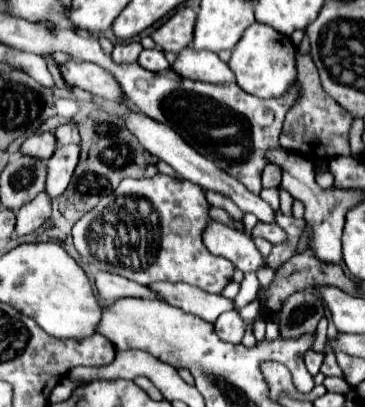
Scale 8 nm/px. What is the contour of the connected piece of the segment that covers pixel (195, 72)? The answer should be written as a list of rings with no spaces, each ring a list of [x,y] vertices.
[[[186,48],[180,50],[176,54],[176,62],[172,64],[172,68],[184,76],[184,78],[192,78],[192,80],[202,80],[202,82],[234,82],[234,74],[232,70],[210,50],[194,50],[194,48]]]

